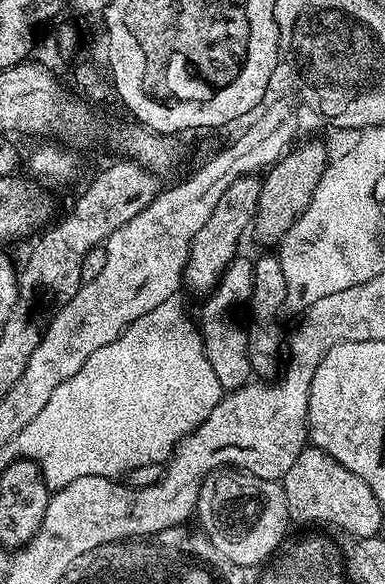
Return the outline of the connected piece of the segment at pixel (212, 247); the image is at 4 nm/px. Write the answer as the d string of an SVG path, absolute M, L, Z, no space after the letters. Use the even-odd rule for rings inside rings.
M251 174L236 178L236 182L232 182L232 186L228 186L228 190L224 190L220 202L216 202L216 210L212 210L208 222L204 222L204 226L200 226L196 238L192 238L184 277L187 289L190 287L192 291L202 292L201 294L213 292L222 272L233 262L234 257L239 255L238 239L253 225L254 215L258 212L261 189L262 180L257 175Z

